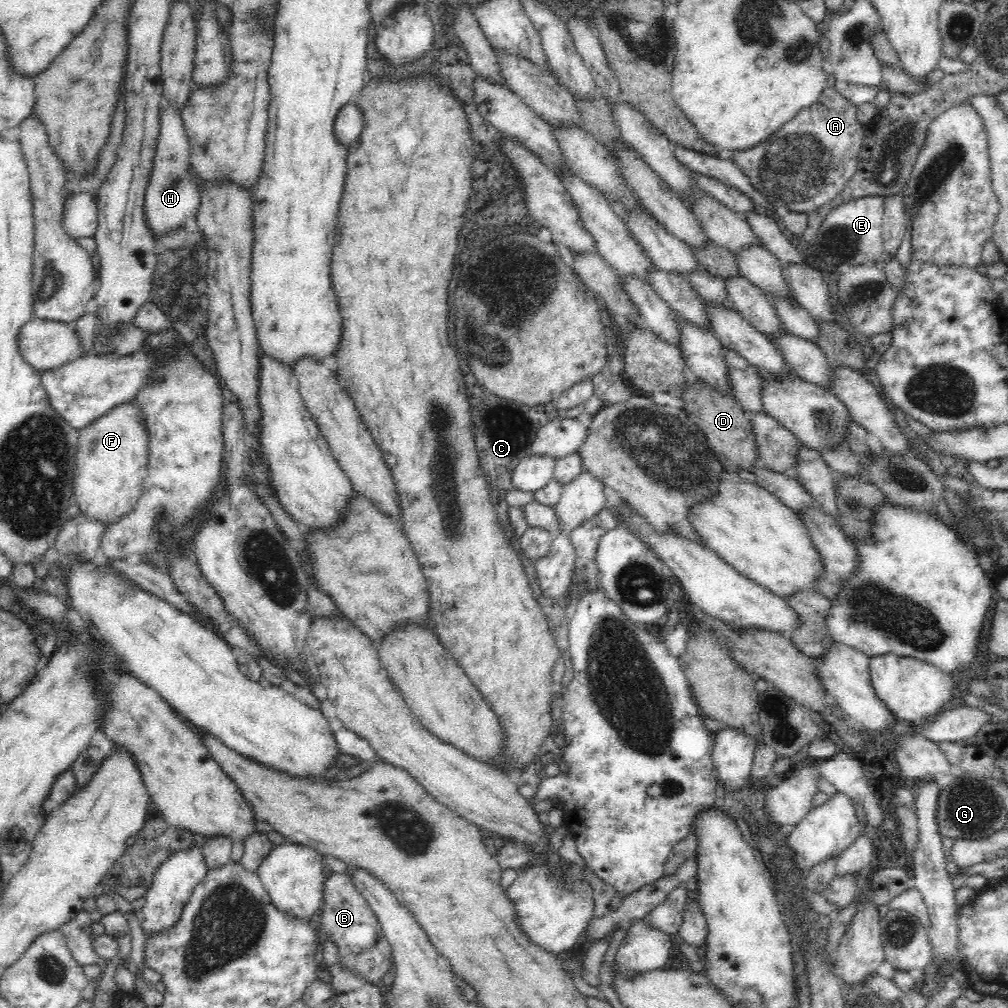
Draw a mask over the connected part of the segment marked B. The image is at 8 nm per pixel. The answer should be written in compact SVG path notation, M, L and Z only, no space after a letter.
M330 872L324 878L322 886L322 904L318 906L318 931L337 946L337 962L354 971L362 981L379 985L392 970L393 952L386 940L374 911L352 883L350 874Z

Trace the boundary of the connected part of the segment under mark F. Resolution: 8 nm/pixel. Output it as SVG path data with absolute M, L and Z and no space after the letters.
M133 399L130 402L110 408L106 414L90 422L90 426L79 431L77 440L76 466L74 473L74 496L80 510L86 517L98 520L106 526L128 514L136 500L142 494L143 484L147 476L149 459L149 434L143 425L141 408Z

